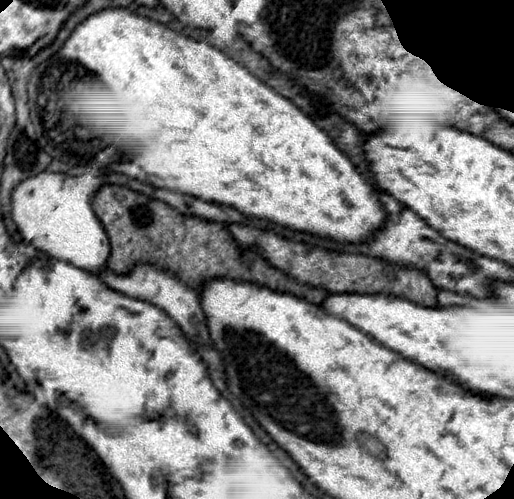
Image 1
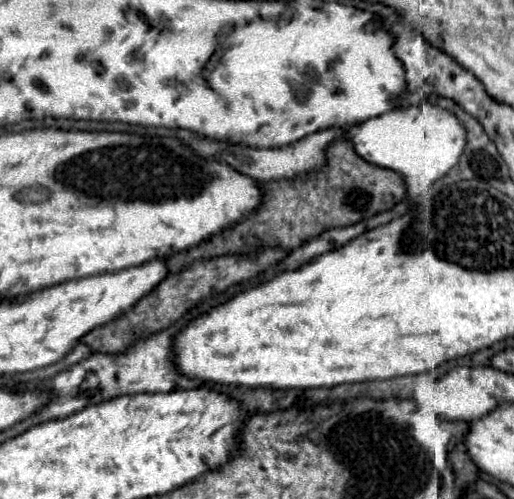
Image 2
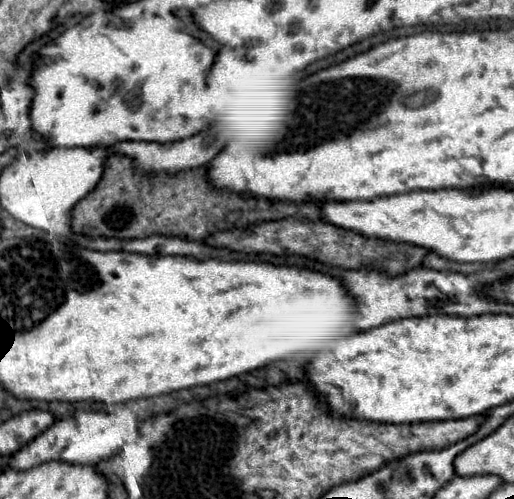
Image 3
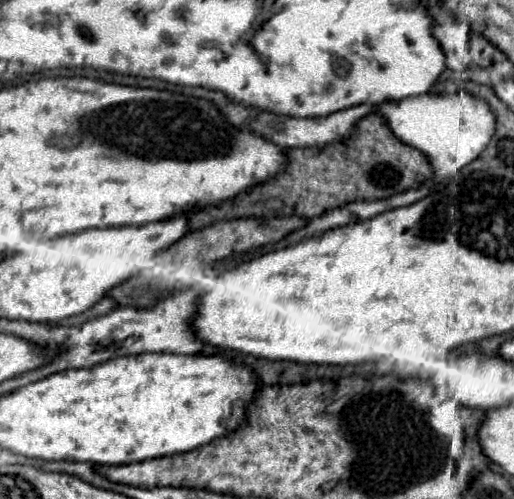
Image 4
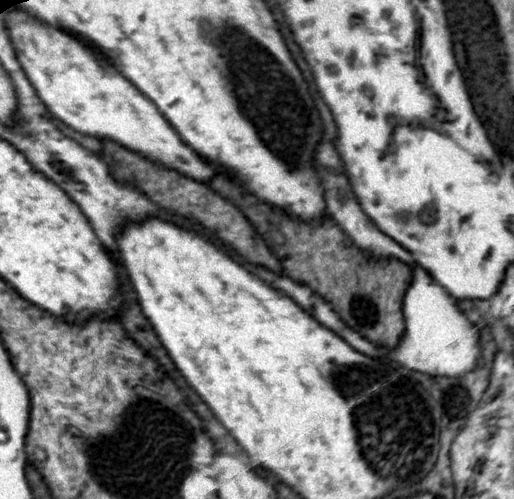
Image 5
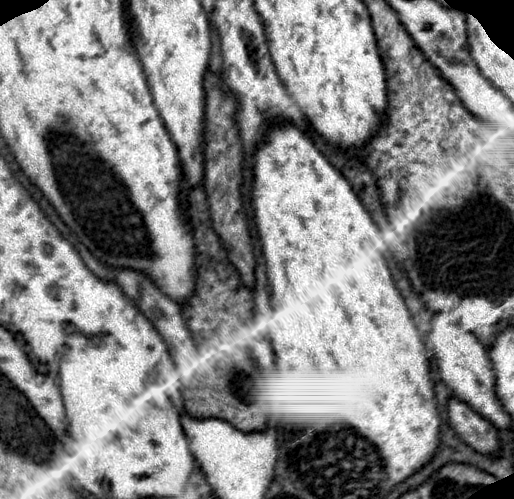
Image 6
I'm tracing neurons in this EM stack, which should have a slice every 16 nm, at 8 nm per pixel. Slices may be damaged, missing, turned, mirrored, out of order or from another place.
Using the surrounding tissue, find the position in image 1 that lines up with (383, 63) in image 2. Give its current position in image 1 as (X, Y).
(27, 297)

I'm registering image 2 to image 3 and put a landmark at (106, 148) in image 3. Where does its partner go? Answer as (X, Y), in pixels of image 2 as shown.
(343, 129)

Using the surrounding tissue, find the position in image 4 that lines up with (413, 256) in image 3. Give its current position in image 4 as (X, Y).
(125, 295)

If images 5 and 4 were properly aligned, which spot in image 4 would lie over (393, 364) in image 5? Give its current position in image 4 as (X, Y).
(443, 182)

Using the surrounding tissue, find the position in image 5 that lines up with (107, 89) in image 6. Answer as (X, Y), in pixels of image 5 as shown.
(160, 54)

